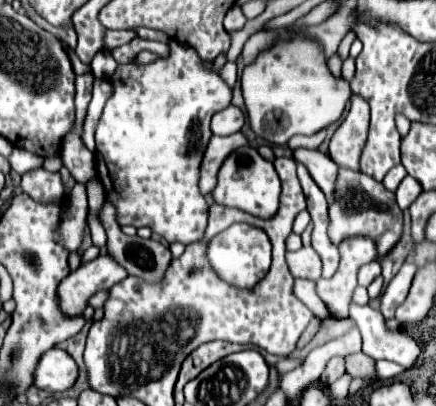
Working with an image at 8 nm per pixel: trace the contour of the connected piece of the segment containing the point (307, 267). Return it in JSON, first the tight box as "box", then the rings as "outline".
{"box":[287,248,321,280],"outline":[[[301,248],[297,252],[287,252],[287,266],[295,278],[317,280],[321,272],[321,258],[313,248]]]}

